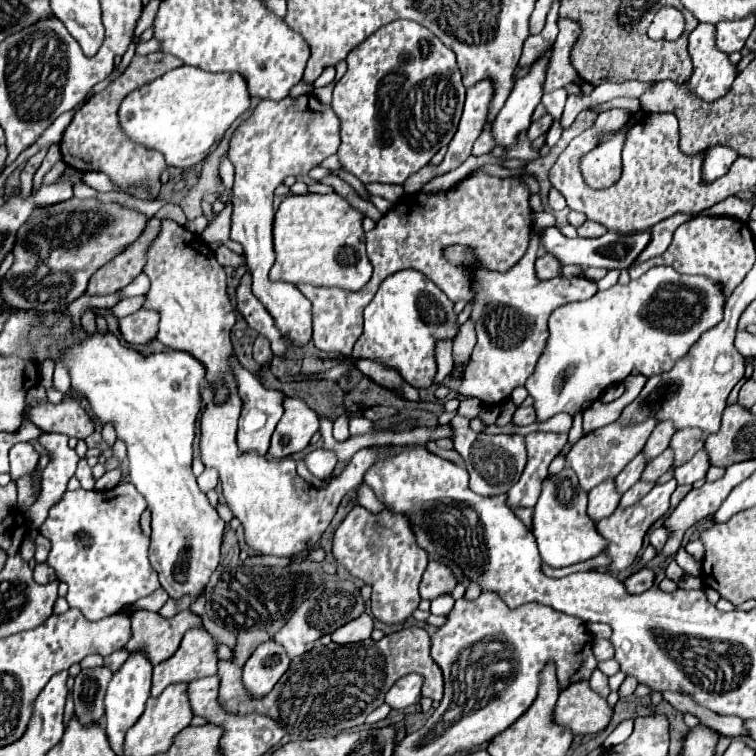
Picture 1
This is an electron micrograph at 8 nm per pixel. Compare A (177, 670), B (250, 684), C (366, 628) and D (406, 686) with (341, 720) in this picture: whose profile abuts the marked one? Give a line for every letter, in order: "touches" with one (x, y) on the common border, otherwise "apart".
A: touches (216, 666)
B: touches (269, 691)
C: touches (350, 642)
D: touches (404, 676)

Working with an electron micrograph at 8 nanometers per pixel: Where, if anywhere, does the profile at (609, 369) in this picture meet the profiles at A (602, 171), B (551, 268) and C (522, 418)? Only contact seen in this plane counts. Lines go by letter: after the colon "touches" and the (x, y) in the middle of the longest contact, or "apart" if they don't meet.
A: apart
B: apart
C: touches (535, 412)

